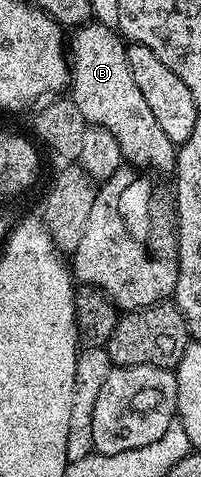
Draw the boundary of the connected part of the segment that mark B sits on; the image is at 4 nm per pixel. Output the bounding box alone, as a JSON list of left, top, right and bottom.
[70,22,177,173]

